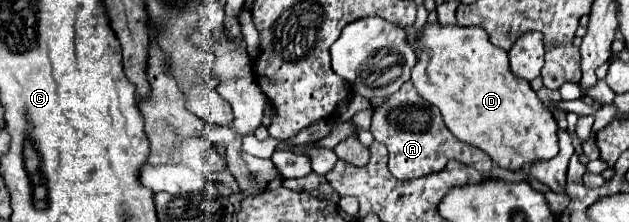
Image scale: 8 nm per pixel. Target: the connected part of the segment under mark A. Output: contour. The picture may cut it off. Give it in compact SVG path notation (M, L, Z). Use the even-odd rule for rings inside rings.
M406 82L396 94L388 98L388 102L374 110L372 128L370 132L374 138L382 144L386 144L390 152L388 168L390 172L400 180L410 180L434 172L442 172L446 168L446 162L456 158L464 162L466 166L472 166L480 170L482 174L488 174L492 168L492 160L482 150L476 150L474 146L468 146L466 142L460 142L444 124L442 114L436 106L426 102L412 82Z

